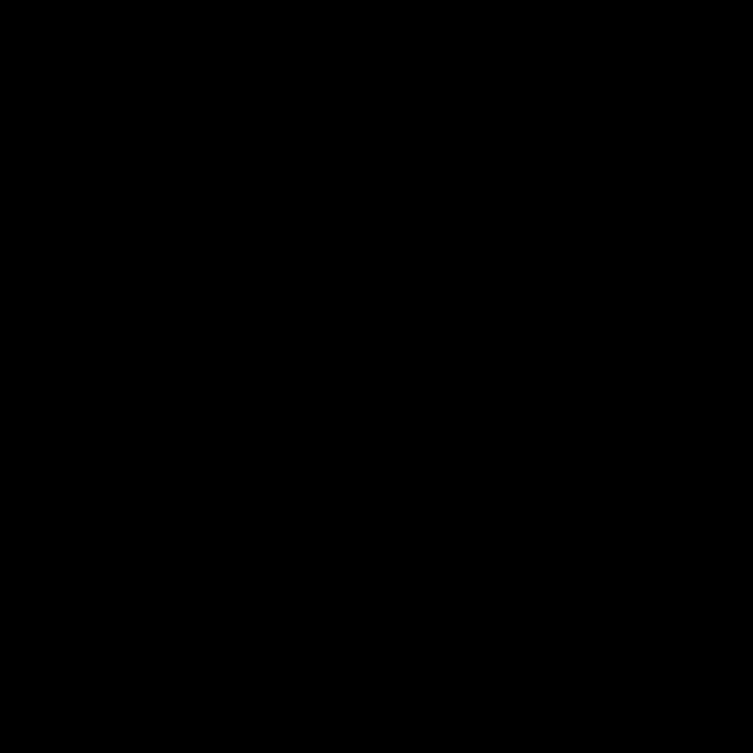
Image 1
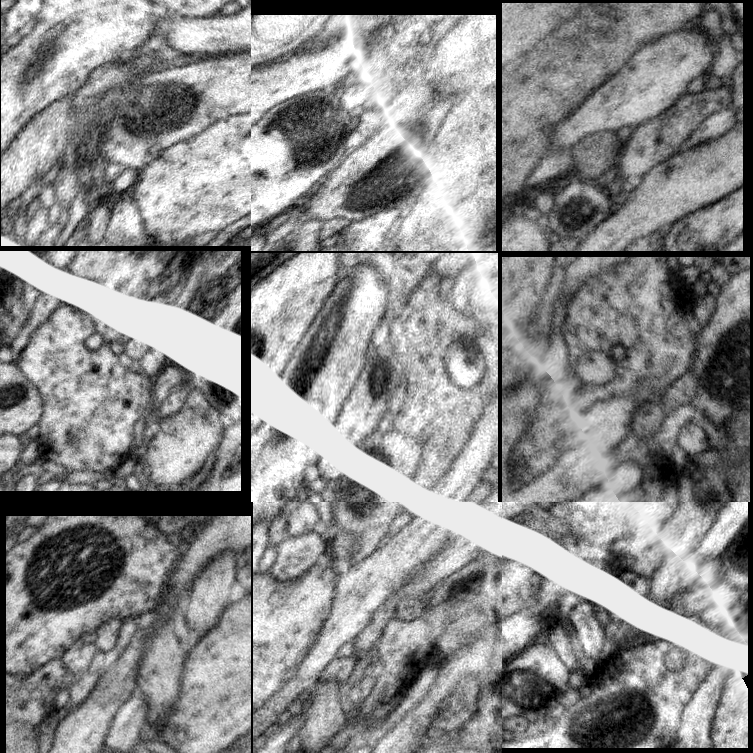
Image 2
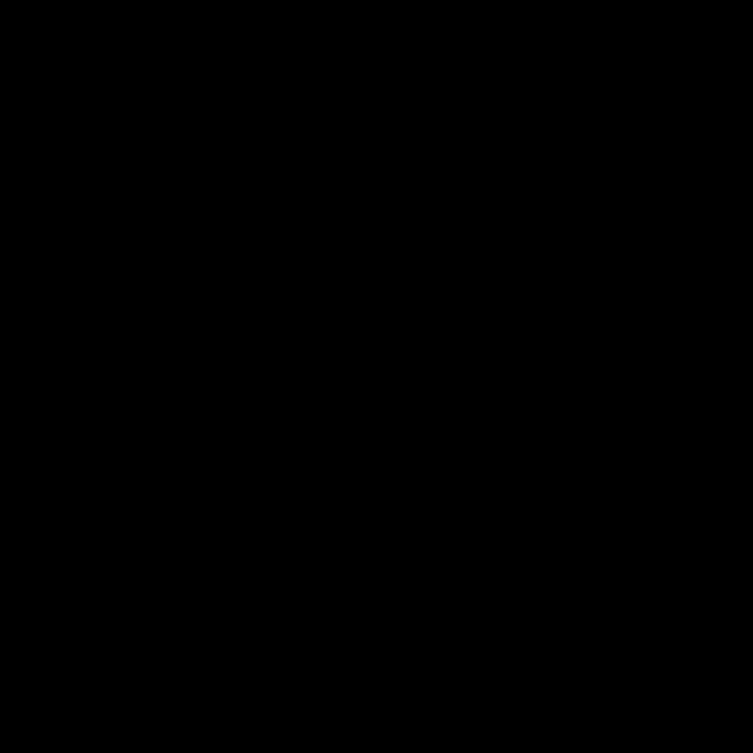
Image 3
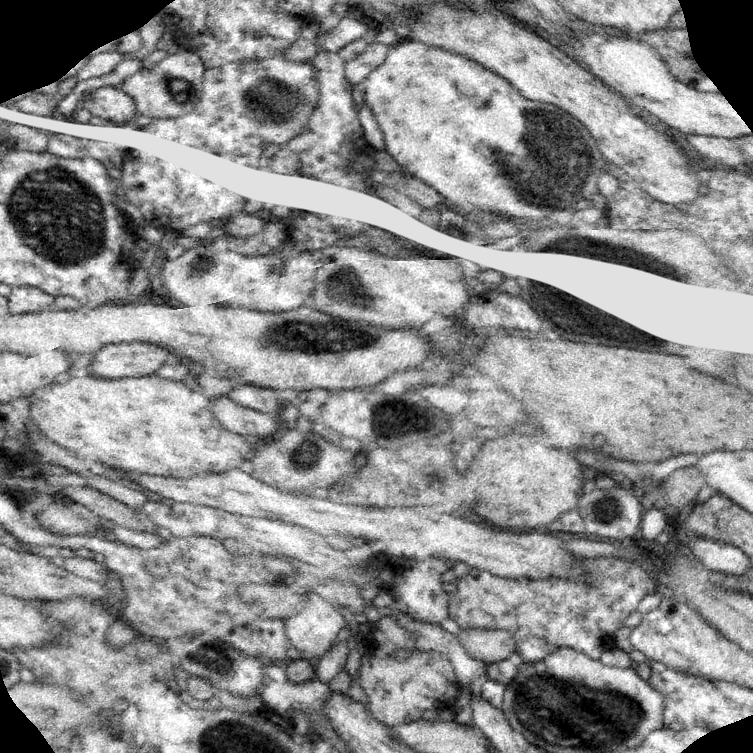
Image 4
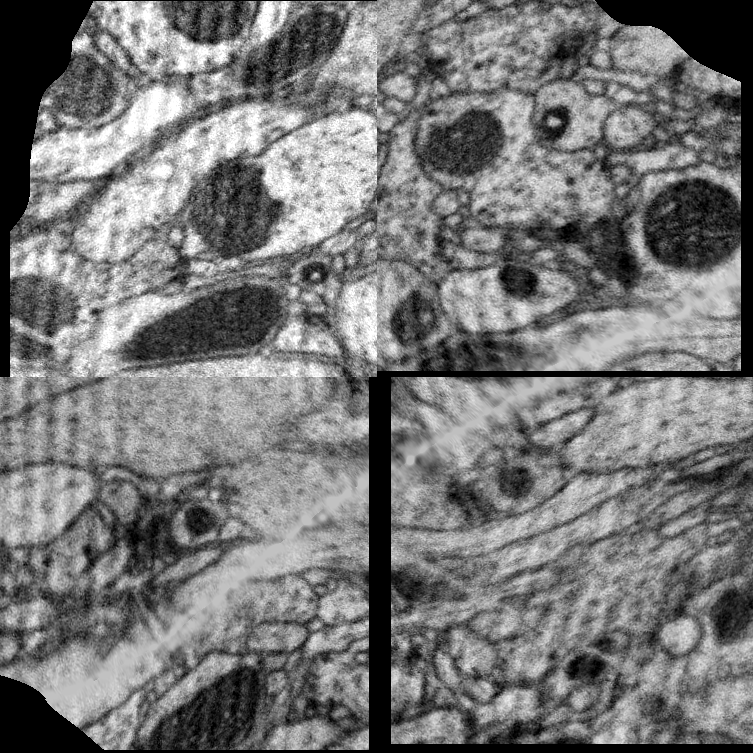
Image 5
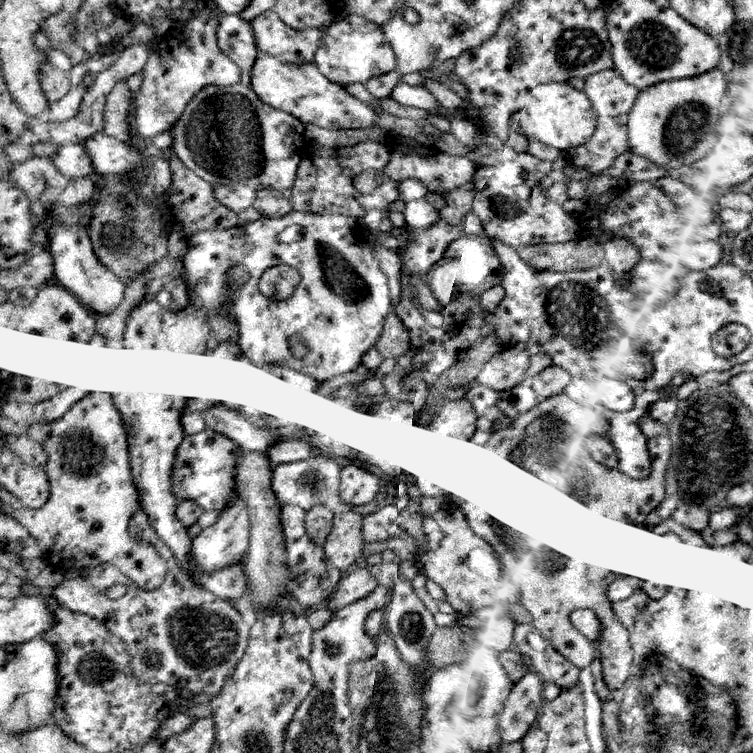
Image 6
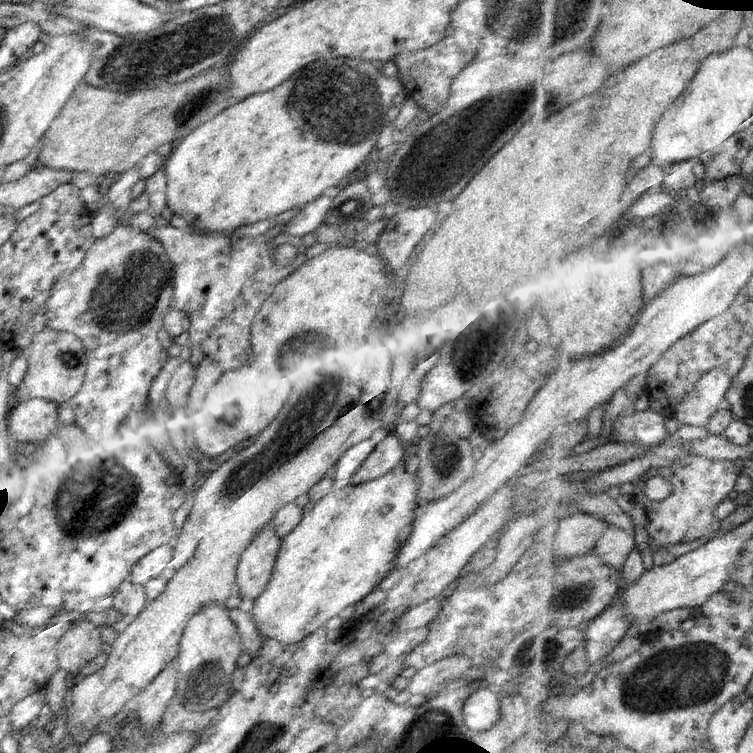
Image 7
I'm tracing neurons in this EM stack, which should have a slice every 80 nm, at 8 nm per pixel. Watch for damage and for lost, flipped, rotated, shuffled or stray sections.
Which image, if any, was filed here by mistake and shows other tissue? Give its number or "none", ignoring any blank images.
6

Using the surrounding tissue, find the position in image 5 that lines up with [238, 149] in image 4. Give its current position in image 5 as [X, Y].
[490, 189]

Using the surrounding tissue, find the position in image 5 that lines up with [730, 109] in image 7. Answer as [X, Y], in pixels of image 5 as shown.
[11, 526]

